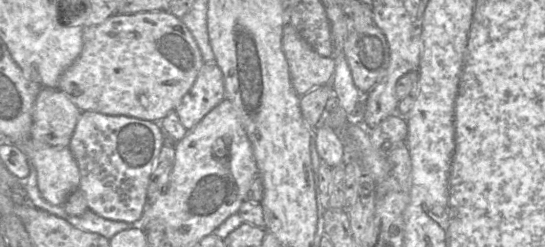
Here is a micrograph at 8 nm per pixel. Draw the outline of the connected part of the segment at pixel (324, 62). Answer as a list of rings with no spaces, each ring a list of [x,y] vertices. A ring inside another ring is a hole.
[[[288,21],[283,27],[282,49],[289,65],[292,86],[298,96],[317,86],[331,84],[335,58],[319,55]]]

